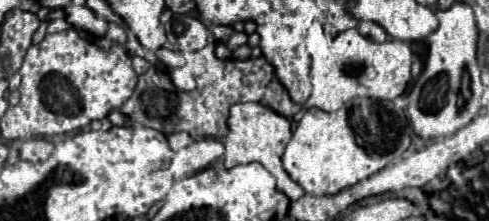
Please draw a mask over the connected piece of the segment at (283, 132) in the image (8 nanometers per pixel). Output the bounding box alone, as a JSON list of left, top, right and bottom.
[223,104,305,202]

